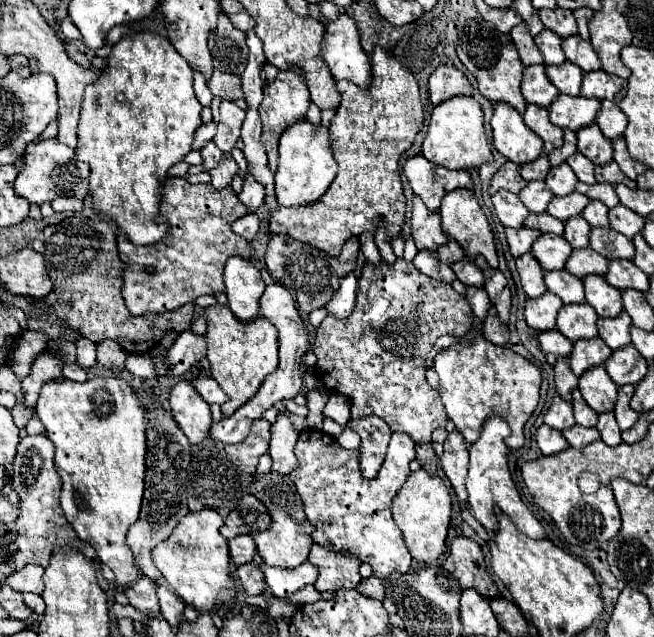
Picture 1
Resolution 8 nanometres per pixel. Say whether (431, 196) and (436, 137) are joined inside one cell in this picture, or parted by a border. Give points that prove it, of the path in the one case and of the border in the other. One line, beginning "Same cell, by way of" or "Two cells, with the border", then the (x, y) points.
Two cells, with the border (422, 154), (425, 159), (432, 161), (435, 165), (441, 165), (445, 169), (469, 170)

